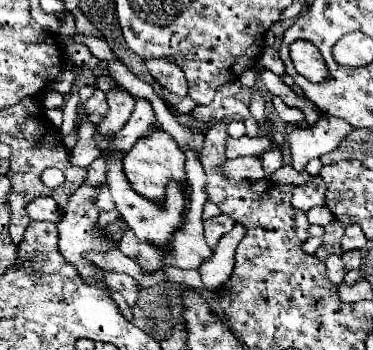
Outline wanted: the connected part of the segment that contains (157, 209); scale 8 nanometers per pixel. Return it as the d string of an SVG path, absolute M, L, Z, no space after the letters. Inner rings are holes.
M109 148L109 150L103 150L103 154L107 154L107 186L111 190L111 196L113 196L113 202L121 214L121 218L127 222L127 226L135 232L135 236L143 242L151 242L155 244L157 248L161 250L169 250L169 244L173 240L173 234L179 230L181 222L183 222L183 214L187 210L187 188L181 184L181 182L175 182L171 180L167 184L167 190L165 190L165 198L163 200L149 200L141 194L137 194L129 180L125 178L125 172L123 172L123 154L117 150L117 148Z

